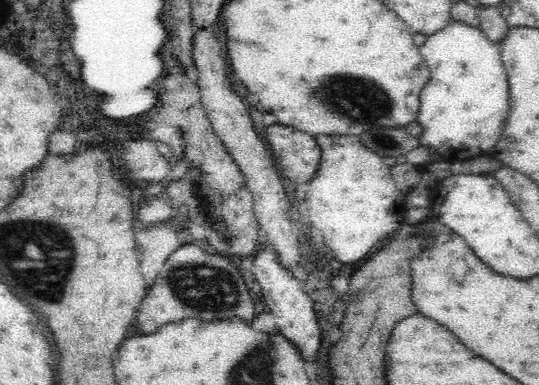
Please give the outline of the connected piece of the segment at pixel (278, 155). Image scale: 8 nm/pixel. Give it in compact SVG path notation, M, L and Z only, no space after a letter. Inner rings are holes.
M274 124L265 128L265 139L271 145L273 162L279 165L289 181L298 184L313 179L321 156L314 136Z

